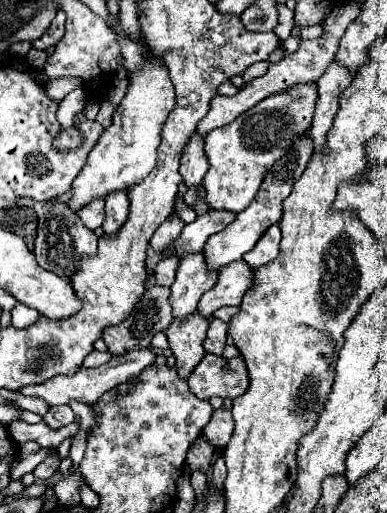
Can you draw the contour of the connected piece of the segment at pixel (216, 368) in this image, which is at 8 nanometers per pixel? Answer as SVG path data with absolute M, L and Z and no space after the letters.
M207 353L189 377L189 389L201 397L235 399L249 387L249 373L243 357L223 359L221 355Z

